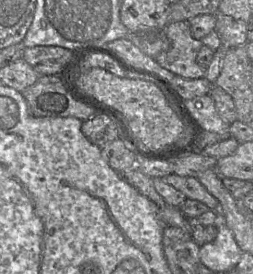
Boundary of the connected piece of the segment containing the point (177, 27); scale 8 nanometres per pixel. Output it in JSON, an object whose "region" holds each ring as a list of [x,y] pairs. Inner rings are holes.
{"region":[[[168,22],[162,32],[170,42],[169,50],[154,59],[163,68],[184,78],[202,78],[206,66],[198,64],[196,55],[203,43],[193,38],[188,22]]]}

